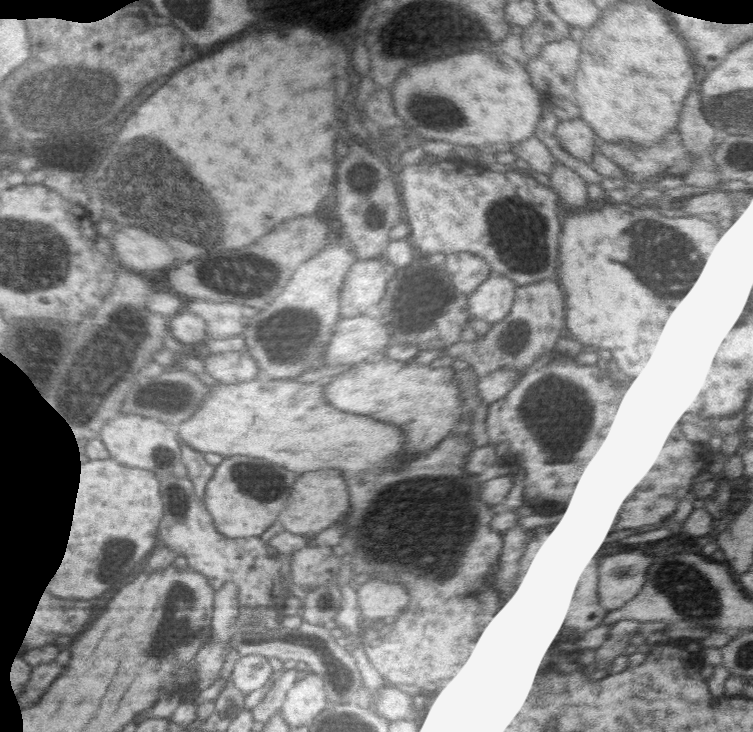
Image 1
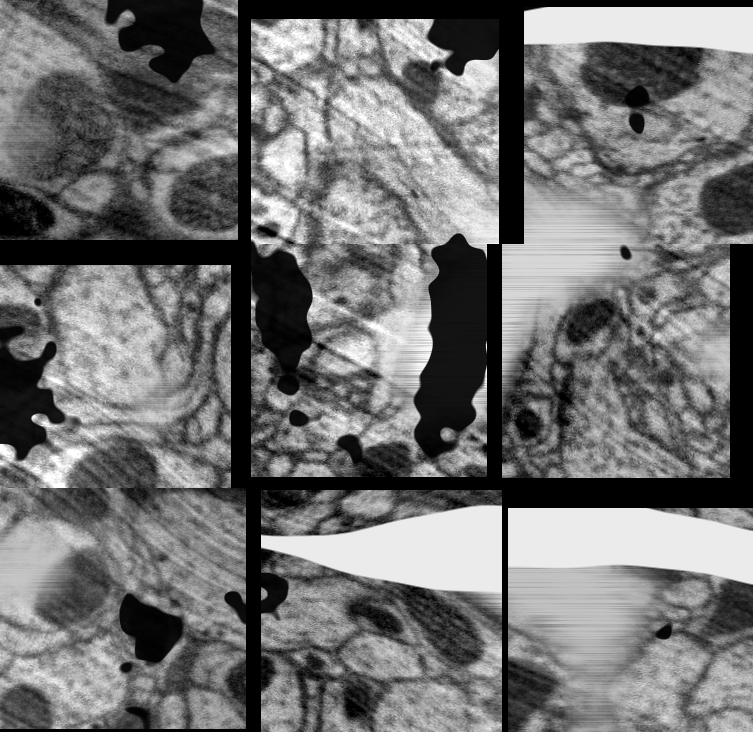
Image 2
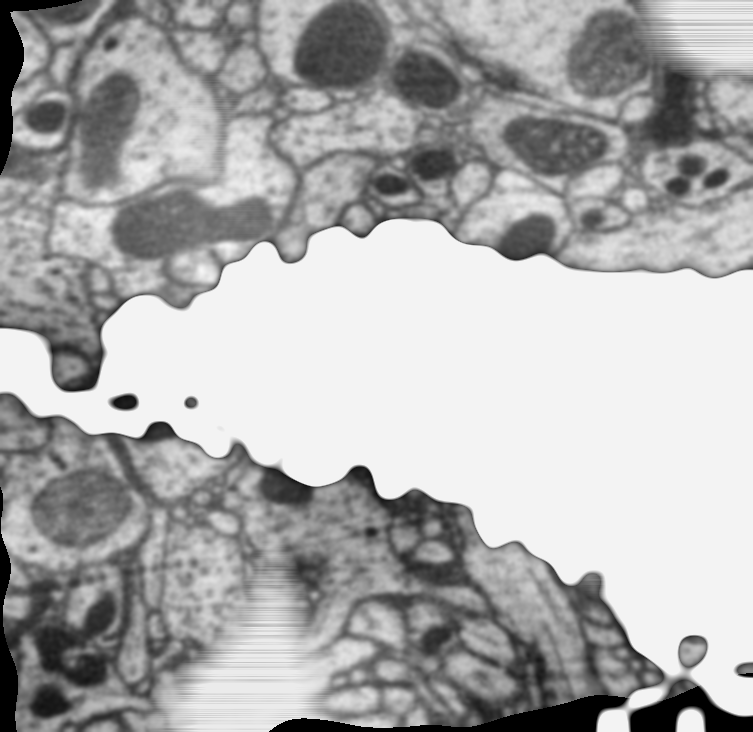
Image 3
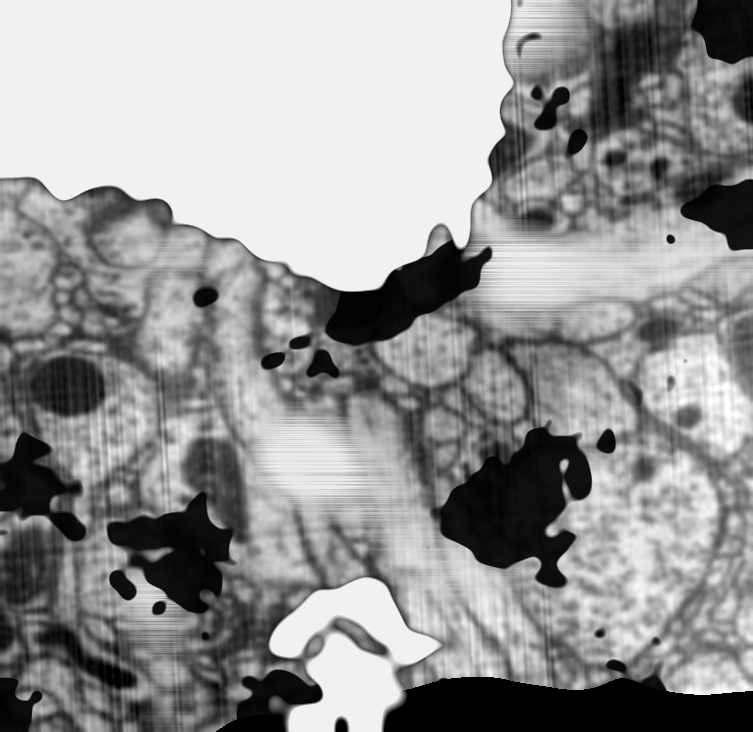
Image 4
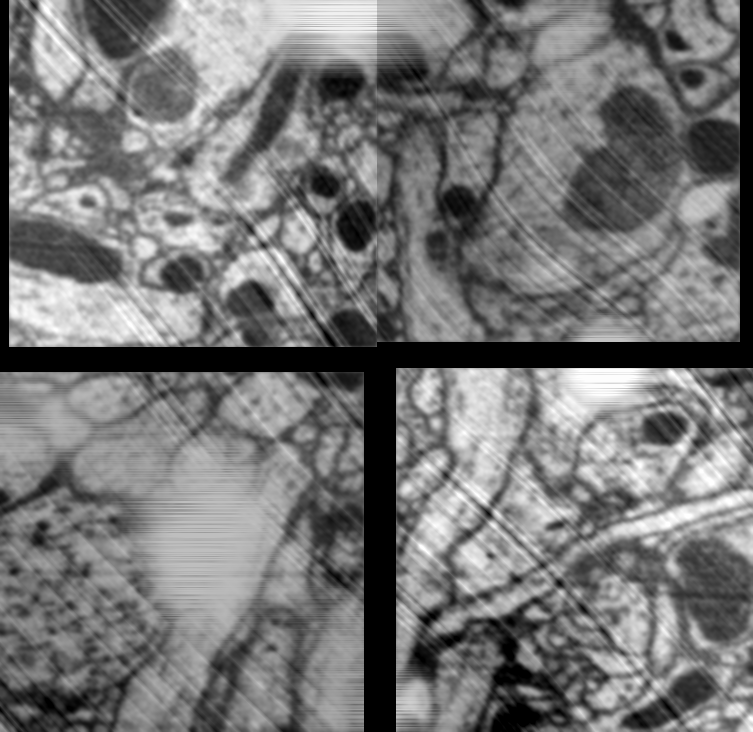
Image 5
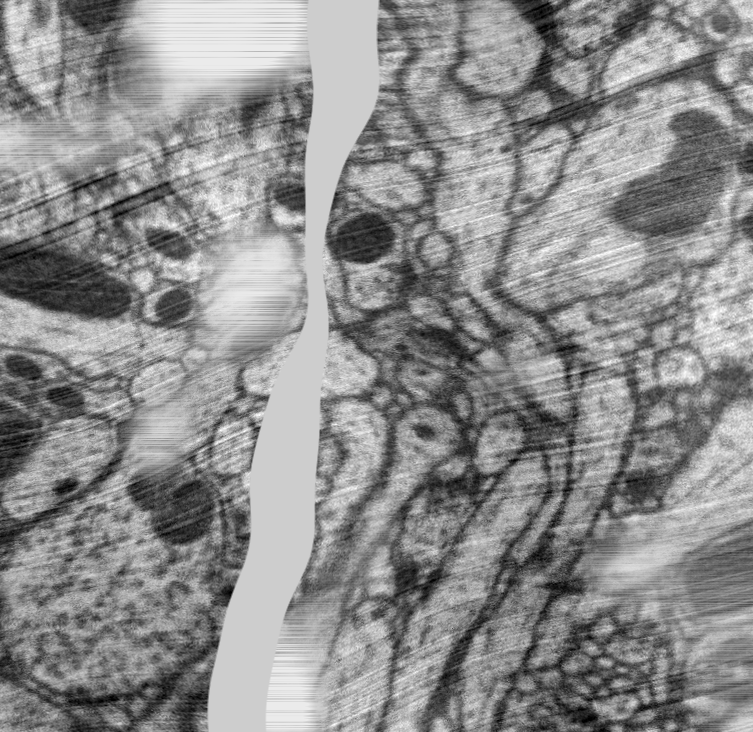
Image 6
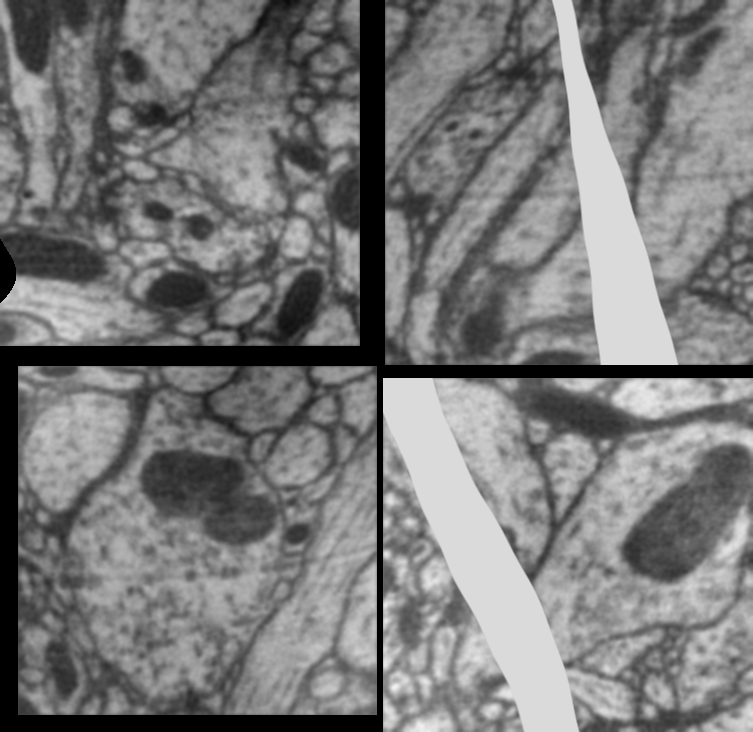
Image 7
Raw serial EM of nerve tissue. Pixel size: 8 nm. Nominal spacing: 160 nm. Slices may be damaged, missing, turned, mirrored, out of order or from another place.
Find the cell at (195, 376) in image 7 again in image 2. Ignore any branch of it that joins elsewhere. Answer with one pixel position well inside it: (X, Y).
(379, 657)

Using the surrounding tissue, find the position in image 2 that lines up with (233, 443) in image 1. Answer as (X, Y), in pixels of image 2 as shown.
(281, 641)

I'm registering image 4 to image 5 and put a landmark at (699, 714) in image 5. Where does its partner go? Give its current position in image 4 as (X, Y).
(50, 665)

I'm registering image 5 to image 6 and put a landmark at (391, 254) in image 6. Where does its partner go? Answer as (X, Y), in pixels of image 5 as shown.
(372, 232)

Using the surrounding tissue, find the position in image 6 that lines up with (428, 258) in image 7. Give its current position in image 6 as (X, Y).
(421, 631)

